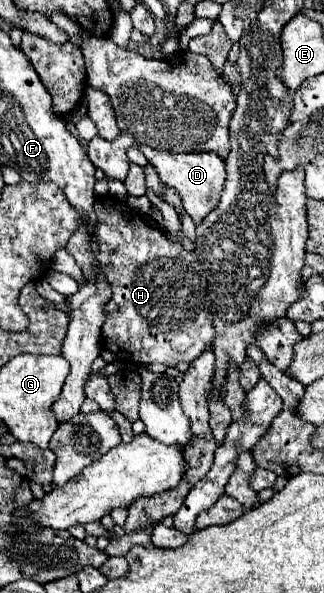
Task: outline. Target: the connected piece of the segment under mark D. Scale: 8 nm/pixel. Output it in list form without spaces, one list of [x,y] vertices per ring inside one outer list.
[[[140,146],[144,156],[152,166],[156,166],[158,176],[164,184],[178,190],[182,204],[188,212],[188,216],[194,220],[194,224],[200,224],[208,212],[212,212],[218,206],[220,192],[224,186],[226,170],[224,160],[216,152],[194,152],[194,154],[176,154],[176,152],[164,152],[150,146]]]

